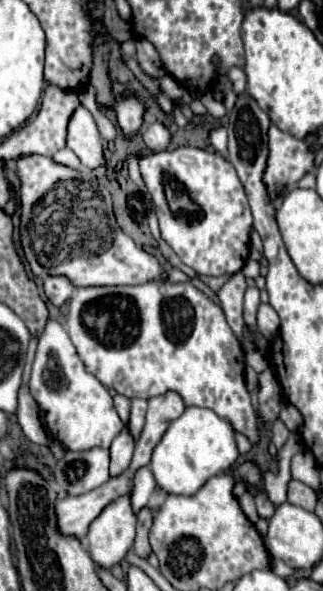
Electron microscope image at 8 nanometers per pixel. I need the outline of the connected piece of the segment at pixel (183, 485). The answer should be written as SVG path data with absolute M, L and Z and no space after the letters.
M187 407L181 417L169 423L163 439L151 457L151 471L165 493L193 495L209 477L227 471L239 457L235 429L227 419L205 407Z

